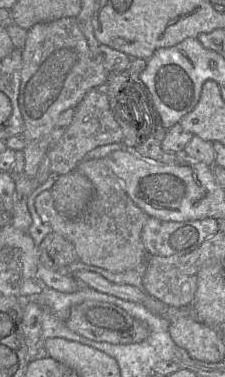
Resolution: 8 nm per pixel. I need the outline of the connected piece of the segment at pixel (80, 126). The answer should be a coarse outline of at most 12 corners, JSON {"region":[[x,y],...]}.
{"region":[[106,83],[89,90],[48,151],[51,175],[96,147],[121,143]]}

